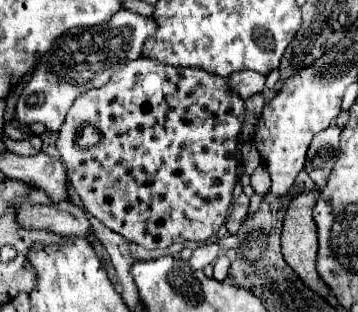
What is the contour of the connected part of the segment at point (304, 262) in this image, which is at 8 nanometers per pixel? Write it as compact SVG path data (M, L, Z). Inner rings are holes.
M311 190L311 192L303 192L299 196L295 196L287 208L285 220L283 220L283 234L281 234L281 248L283 248L283 258L285 262L297 272L297 276L319 296L327 296L331 290L329 286L319 278L317 270L315 270L315 258L317 258L317 228L315 222L311 218L311 210L315 206L319 198L319 190Z

